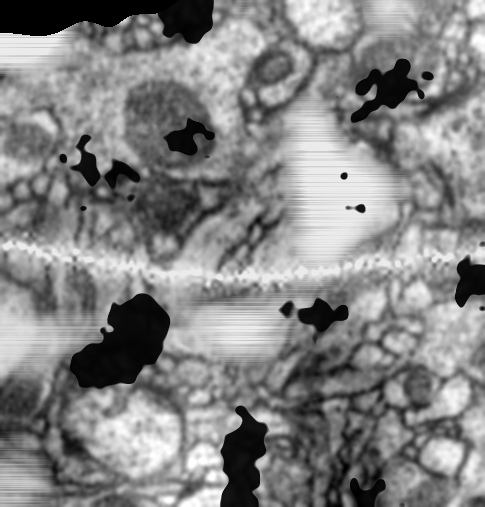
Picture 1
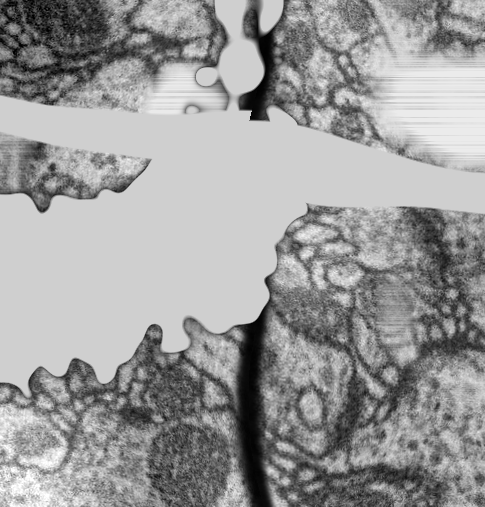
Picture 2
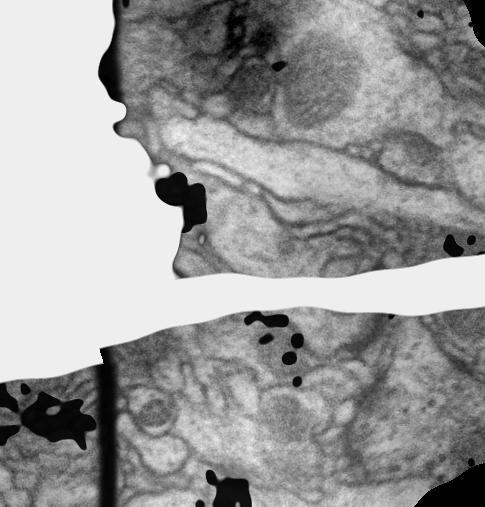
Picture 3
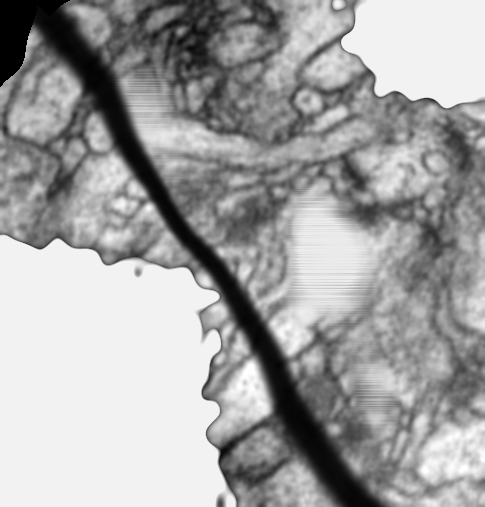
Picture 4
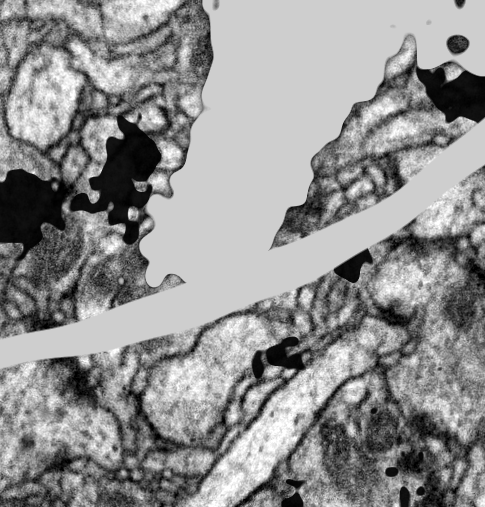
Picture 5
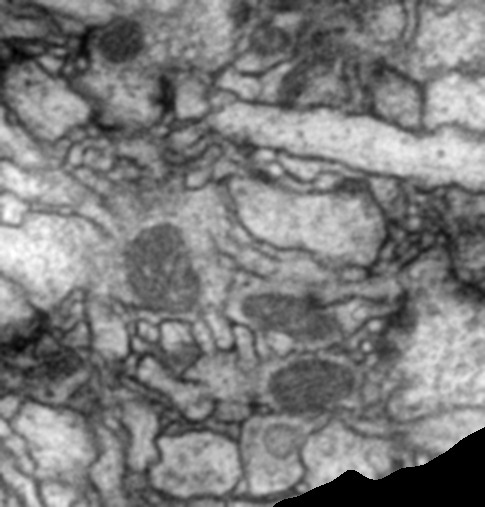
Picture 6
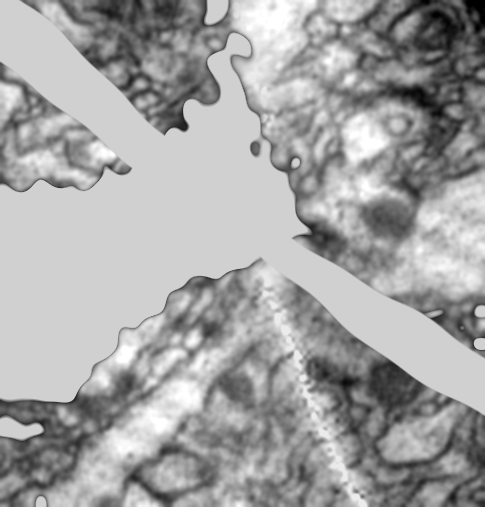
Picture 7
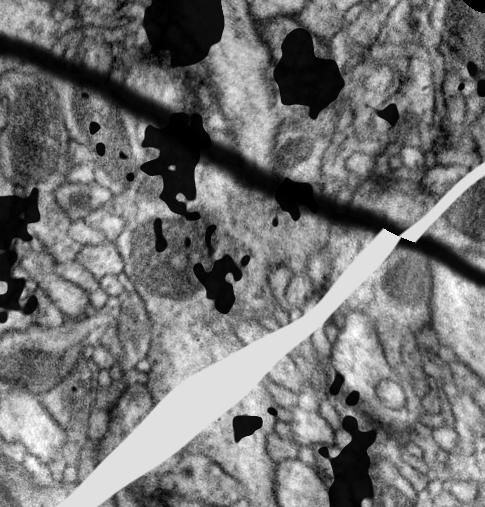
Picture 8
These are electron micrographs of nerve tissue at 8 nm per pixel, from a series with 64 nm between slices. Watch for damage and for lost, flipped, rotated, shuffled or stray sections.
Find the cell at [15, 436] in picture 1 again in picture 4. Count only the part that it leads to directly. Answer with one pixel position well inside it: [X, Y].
[484, 142]

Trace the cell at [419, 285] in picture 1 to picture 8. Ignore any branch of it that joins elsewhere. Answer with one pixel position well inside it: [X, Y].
[80, 152]

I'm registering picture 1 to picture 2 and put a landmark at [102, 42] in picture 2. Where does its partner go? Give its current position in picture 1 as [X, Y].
[137, 506]

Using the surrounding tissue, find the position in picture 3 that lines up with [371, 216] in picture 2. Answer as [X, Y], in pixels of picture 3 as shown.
[197, 430]

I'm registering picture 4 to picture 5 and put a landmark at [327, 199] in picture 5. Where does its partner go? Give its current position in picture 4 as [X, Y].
[281, 206]

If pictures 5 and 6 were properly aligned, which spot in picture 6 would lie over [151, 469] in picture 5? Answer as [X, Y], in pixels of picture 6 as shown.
[419, 222]

